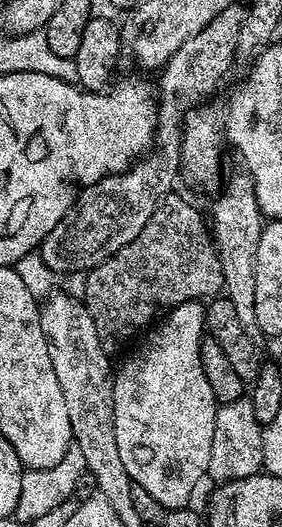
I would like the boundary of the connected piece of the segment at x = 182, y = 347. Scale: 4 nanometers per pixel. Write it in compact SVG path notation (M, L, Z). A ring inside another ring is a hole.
M198 301L181 303L165 312L161 322L149 332L151 335L143 341L142 348L122 368L117 368L114 376L114 428L120 461L124 461L131 483L139 483L156 497L156 501L160 501L162 507L173 509L191 502L194 486L209 472L212 433L220 404L212 393L212 385L208 385L208 377L204 377L204 365L200 365L206 331L205 306Z

